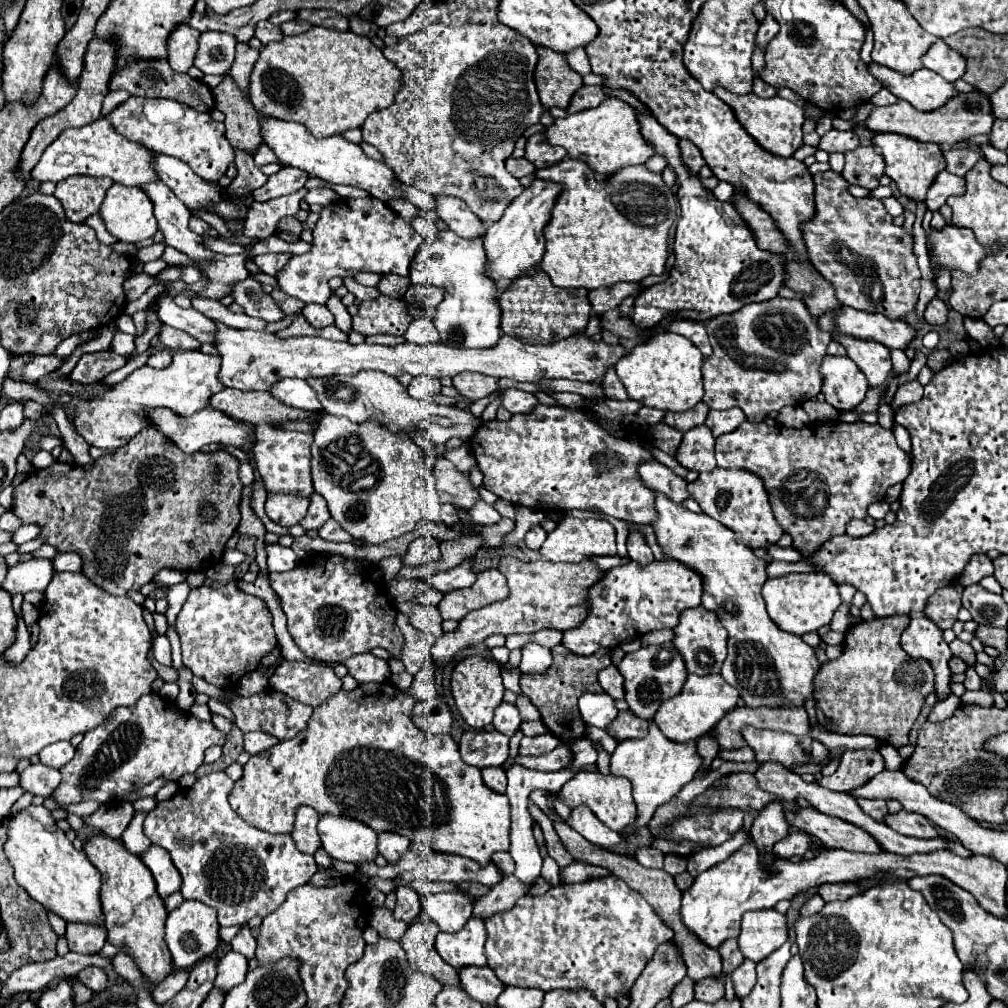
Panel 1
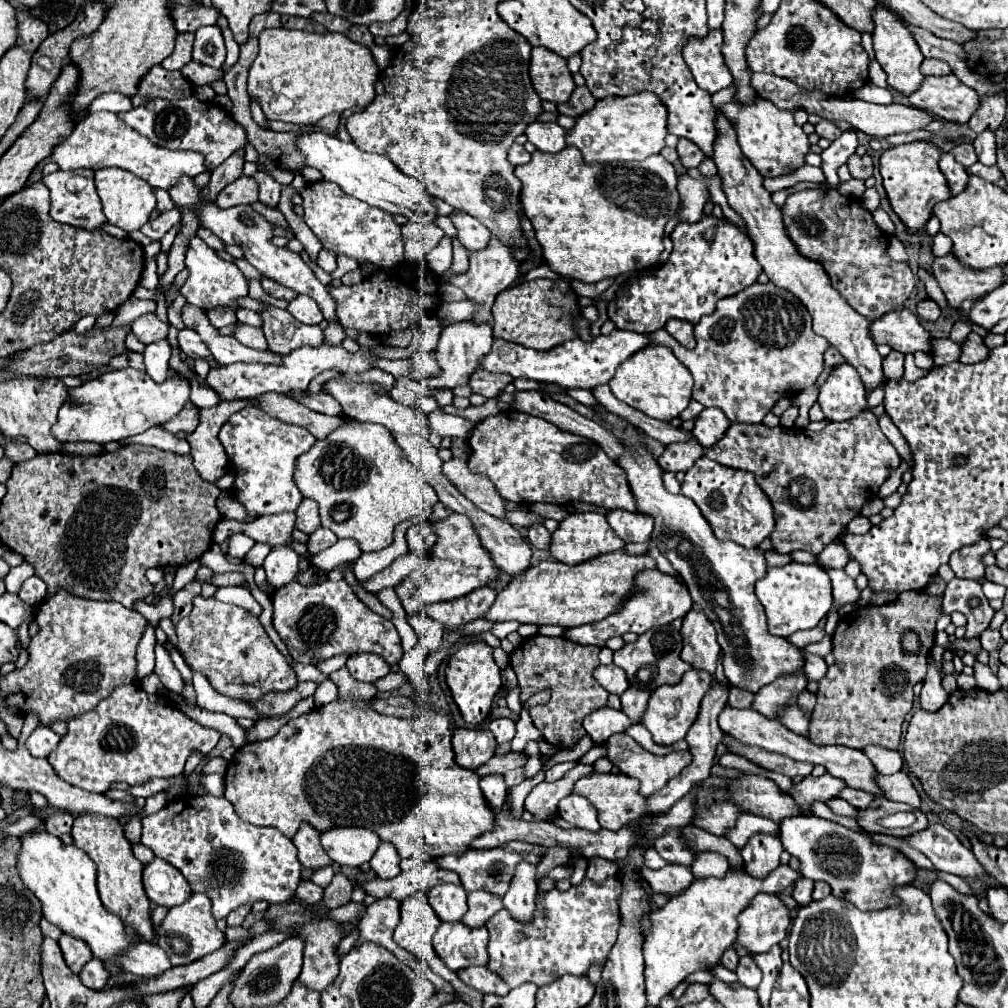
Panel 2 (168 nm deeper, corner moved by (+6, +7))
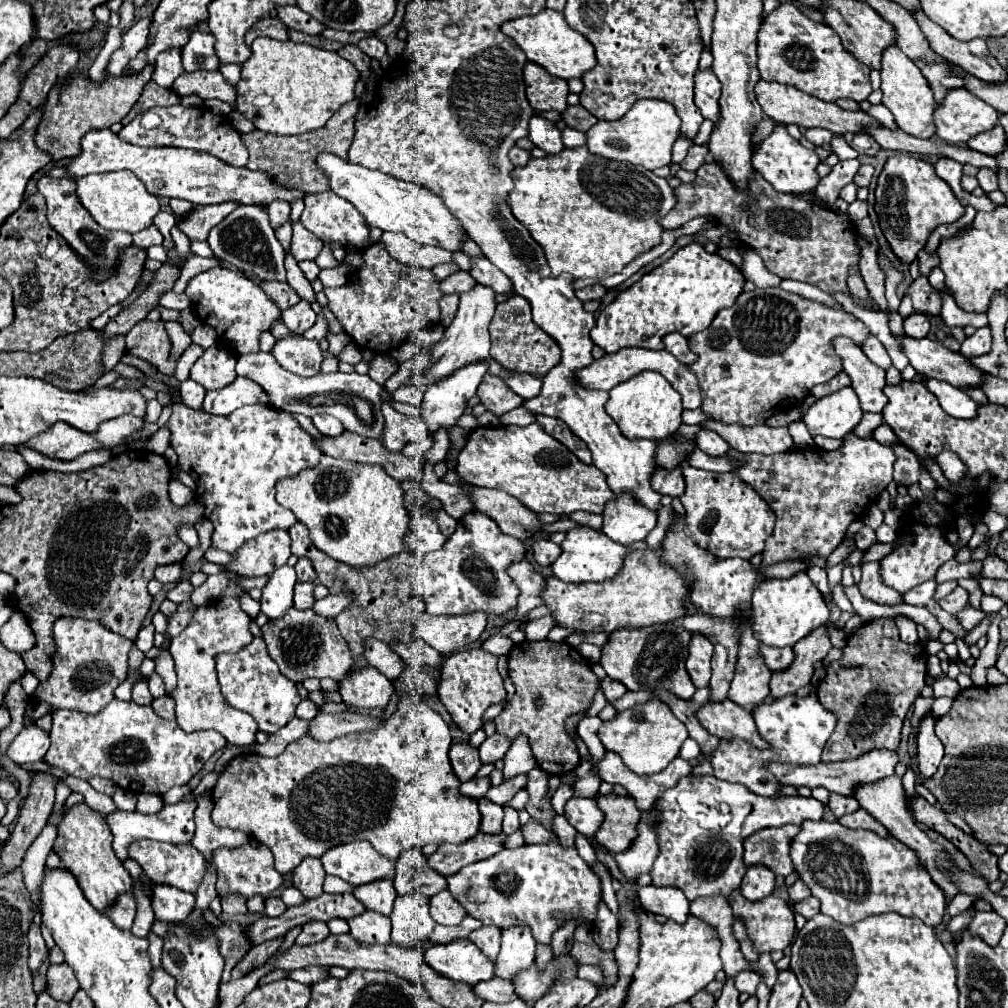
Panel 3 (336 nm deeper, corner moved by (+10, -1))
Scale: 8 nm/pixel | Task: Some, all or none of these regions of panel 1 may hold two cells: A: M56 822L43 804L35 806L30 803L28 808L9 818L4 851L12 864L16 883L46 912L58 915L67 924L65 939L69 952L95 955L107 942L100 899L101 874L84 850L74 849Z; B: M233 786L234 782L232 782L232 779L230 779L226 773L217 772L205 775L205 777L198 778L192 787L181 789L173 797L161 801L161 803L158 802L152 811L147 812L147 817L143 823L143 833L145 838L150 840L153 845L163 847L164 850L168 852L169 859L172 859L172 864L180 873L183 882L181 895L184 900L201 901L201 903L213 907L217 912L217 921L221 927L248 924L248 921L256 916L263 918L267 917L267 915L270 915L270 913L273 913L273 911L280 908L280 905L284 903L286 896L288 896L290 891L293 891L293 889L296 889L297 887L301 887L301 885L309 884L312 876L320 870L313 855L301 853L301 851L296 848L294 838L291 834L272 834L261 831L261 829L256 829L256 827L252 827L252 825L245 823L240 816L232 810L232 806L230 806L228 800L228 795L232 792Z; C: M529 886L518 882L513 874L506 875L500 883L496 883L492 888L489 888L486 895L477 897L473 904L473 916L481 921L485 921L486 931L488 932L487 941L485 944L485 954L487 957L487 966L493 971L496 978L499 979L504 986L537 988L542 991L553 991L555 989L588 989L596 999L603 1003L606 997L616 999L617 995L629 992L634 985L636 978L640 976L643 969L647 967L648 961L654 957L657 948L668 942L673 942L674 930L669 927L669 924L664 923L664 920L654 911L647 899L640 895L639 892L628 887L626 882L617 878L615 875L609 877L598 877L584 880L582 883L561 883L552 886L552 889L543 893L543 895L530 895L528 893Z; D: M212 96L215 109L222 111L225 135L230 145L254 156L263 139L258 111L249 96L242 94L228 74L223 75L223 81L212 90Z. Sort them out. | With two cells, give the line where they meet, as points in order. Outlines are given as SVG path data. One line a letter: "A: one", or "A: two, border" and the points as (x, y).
A: two, border (67, 924), (70, 922), (83, 922), (104, 928)
B: one
C: two, border (527, 893), (510, 908), (494, 914), (485, 921)
D: one

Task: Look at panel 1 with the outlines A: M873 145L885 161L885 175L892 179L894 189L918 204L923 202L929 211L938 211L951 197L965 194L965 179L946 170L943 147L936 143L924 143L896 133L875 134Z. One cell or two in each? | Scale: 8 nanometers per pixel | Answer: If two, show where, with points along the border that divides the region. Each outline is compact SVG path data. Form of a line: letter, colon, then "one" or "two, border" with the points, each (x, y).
A: two, border (945, 170), (943, 169), (932, 181), (924, 202)

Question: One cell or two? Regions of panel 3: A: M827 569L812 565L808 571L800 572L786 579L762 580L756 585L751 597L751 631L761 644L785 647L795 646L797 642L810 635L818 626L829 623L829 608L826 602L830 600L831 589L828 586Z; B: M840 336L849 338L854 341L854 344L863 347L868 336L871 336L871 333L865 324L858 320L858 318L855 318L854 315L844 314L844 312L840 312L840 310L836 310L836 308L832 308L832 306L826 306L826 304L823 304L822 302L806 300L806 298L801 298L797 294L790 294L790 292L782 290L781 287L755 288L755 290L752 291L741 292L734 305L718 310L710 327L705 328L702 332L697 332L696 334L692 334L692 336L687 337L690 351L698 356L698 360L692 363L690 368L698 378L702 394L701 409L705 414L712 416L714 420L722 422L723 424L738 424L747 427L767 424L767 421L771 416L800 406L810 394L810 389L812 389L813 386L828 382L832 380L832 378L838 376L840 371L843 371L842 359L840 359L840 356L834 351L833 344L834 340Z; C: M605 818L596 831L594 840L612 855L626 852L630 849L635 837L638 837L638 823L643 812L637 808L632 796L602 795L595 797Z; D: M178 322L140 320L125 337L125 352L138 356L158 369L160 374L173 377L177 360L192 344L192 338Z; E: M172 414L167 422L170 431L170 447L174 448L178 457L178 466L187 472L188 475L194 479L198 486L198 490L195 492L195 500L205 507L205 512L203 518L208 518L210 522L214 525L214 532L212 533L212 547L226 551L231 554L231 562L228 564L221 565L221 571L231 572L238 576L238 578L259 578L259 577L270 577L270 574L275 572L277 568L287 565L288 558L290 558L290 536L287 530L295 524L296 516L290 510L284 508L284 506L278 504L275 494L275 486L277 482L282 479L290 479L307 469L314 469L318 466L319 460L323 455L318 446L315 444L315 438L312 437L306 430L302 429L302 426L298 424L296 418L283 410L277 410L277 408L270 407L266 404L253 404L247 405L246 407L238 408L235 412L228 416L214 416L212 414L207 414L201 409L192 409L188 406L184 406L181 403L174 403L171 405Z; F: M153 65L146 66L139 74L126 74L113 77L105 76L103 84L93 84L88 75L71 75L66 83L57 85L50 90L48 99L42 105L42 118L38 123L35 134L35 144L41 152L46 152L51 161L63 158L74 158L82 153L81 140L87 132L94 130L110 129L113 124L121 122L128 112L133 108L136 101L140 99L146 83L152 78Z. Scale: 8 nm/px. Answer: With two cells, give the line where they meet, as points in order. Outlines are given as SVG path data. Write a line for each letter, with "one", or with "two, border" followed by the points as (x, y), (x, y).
A: two, border (805, 572), (817, 587), (826, 601)
B: one
C: one
D: two, border (164, 322), (163, 326), (171, 342), (169, 356), (176, 360)
E: two, border (286, 531), (284, 529), (273, 529), (259, 533), (248, 539), (231, 554)
F: one

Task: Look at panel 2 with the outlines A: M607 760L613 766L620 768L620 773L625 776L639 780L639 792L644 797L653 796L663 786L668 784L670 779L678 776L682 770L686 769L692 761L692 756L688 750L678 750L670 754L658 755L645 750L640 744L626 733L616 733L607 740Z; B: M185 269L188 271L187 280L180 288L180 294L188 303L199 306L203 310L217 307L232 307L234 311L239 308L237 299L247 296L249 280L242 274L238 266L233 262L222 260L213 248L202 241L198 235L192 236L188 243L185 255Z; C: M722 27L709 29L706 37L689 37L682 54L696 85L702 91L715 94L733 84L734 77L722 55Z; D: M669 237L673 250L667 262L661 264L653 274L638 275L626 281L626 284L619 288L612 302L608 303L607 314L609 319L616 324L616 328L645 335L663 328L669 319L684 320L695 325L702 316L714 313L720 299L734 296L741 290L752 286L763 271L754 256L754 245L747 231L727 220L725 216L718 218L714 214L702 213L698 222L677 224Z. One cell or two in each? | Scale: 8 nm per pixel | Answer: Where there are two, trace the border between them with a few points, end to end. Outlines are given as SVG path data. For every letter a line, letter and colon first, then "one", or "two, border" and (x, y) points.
A: one
B: one
C: one
D: one

